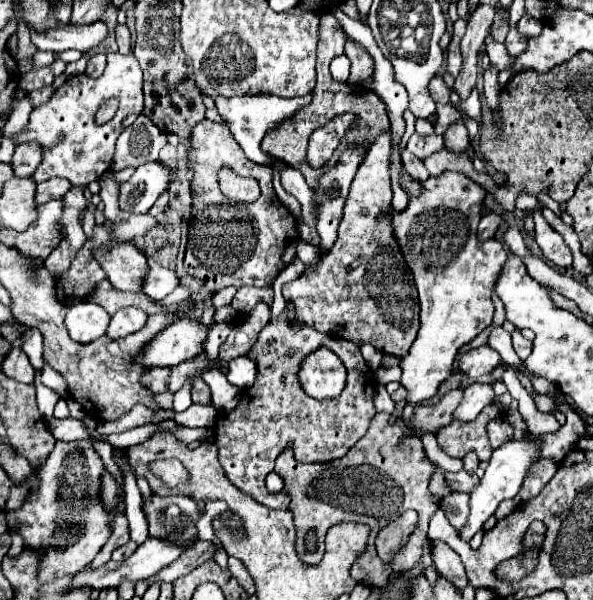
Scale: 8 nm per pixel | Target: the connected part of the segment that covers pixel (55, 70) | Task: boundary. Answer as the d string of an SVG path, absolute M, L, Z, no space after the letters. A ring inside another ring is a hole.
M54 61L50 66L24 74L18 86L29 93L44 86L50 86L54 79L64 72L65 68L65 62Z

